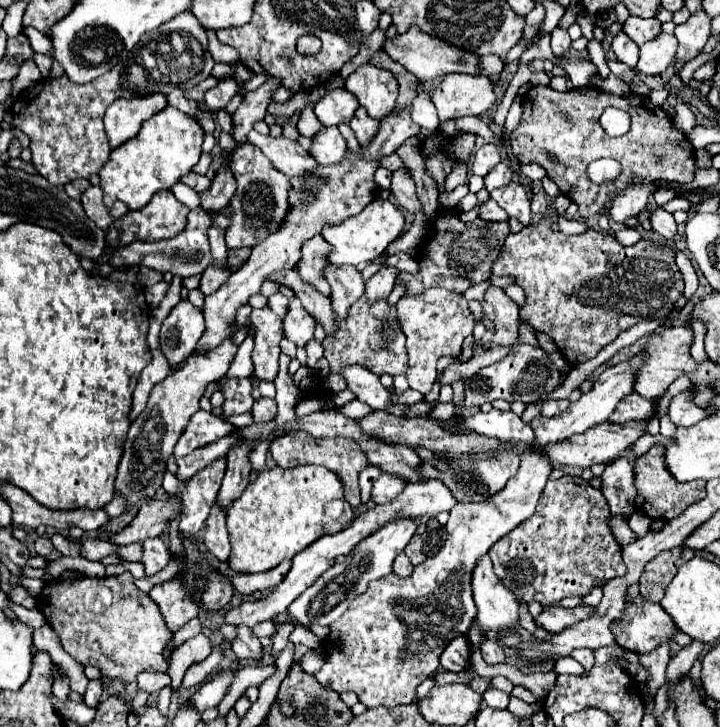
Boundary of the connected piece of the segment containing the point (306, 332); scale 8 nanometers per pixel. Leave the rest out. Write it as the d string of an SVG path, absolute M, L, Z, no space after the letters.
M299 298L289 300L289 314L283 322L285 336L297 346L305 348L315 332L315 318L299 304Z

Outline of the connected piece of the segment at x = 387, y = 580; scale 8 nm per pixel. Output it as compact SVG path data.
M521 456L519 472L507 482L507 488L503 488L503 492L497 492L485 502L457 504L455 508L451 508L447 522L447 542L435 556L415 566L415 572L409 578L389 574L379 580L373 580L369 588L349 604L347 612L335 624L329 626L331 634L323 642L327 662L315 674L315 678L323 686L333 688L335 692L355 692L359 696L359 702L367 704L369 708L375 706L393 708L399 704L411 704L415 700L415 688L425 678L433 676L435 670L439 668L439 656L443 648L455 636L467 634L467 628L475 618L477 610L473 602L471 578L479 558L485 556L497 540L501 540L505 534L509 534L513 528L517 528L523 520L527 520L535 512L537 500L545 488L551 470L553 464L547 464L543 456Z

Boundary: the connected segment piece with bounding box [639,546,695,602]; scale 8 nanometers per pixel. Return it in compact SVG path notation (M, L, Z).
M679 546L679 548L673 548L673 550L661 552L659 556L655 556L655 560L647 562L645 572L639 580L641 596L647 598L647 600L653 600L653 602L661 602L665 588L675 578L675 572L679 570L681 564L691 560L691 556L695 556L693 548Z

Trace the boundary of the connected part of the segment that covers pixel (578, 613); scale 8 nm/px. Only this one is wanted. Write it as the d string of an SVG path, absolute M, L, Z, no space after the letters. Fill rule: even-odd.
M547 606L543 608L543 614L537 620L539 626L543 626L549 632L563 632L565 628L587 620L595 614L595 606L577 606L577 608L563 608L563 606Z

